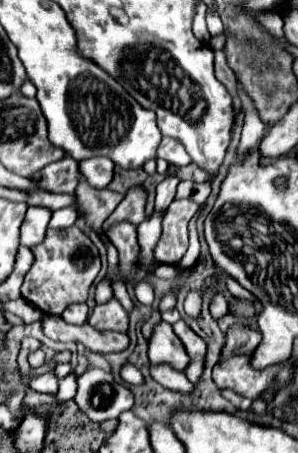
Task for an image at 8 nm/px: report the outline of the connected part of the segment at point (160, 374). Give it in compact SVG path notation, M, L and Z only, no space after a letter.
M159 365L159 367L151 367L151 375L157 383L161 383L163 387L167 389L173 389L173 391L181 391L187 395L187 391L191 391L193 383L179 371L171 369L169 365Z

